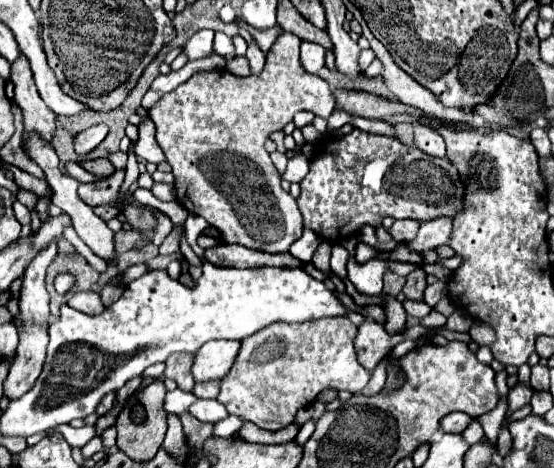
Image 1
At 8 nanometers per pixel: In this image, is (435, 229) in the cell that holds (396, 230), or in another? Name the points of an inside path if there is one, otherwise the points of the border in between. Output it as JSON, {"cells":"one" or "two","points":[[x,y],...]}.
{"cells":"two","points":[[407,243],[412,242],[413,238],[416,238],[421,222]]}

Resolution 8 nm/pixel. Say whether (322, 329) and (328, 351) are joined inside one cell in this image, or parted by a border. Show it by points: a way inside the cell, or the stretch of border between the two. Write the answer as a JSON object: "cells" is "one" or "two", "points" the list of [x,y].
{"cells":"one","points":[[324,340]]}

